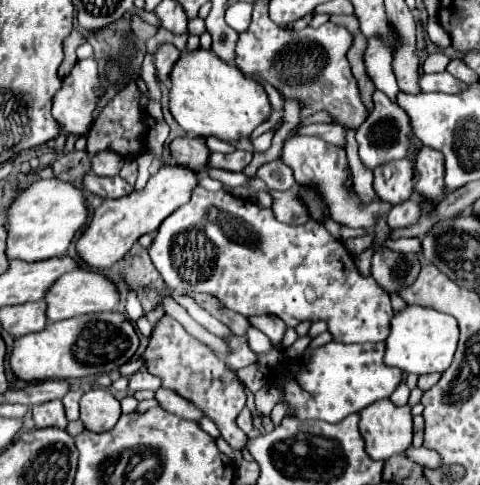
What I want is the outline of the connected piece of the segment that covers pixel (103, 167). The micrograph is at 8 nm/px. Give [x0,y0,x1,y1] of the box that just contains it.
[91,151,123,177]

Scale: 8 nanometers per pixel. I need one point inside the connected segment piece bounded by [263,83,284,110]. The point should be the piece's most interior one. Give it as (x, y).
(277, 103)

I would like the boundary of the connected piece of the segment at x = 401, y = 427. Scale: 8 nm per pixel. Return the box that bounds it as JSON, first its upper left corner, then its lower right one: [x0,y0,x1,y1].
[359,399,411,461]

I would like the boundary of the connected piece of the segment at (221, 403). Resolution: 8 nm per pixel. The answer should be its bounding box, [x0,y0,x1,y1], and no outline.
[143,315,247,449]

